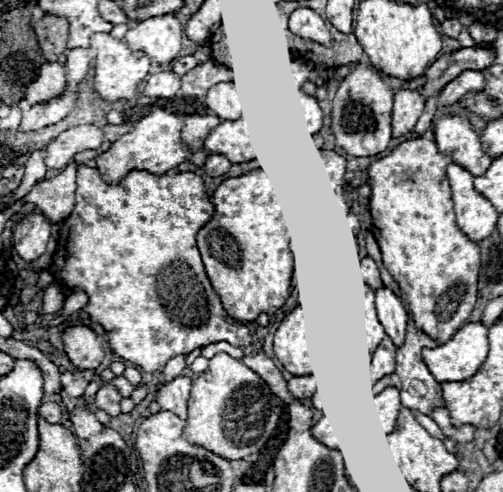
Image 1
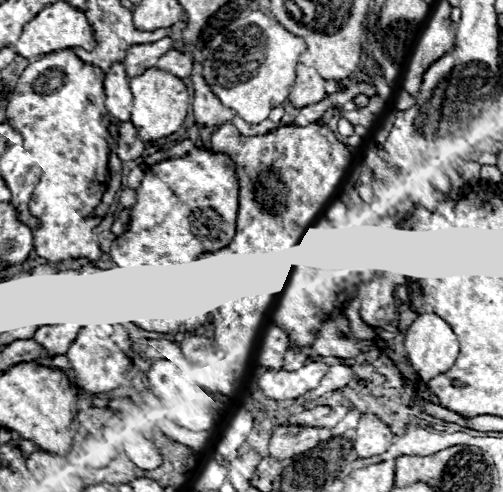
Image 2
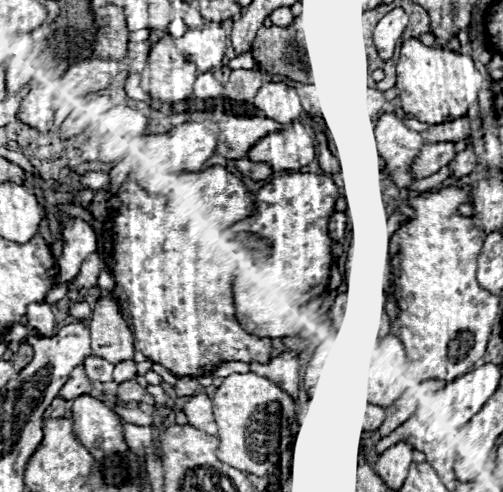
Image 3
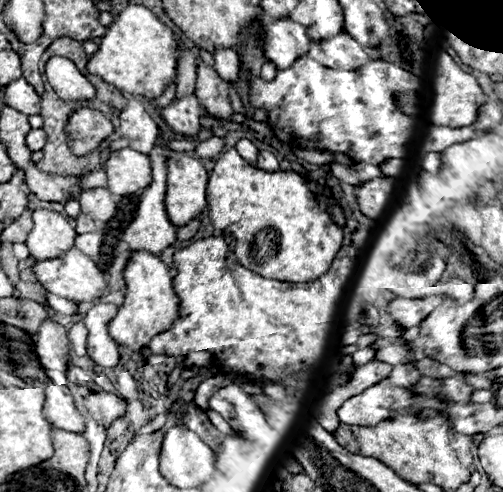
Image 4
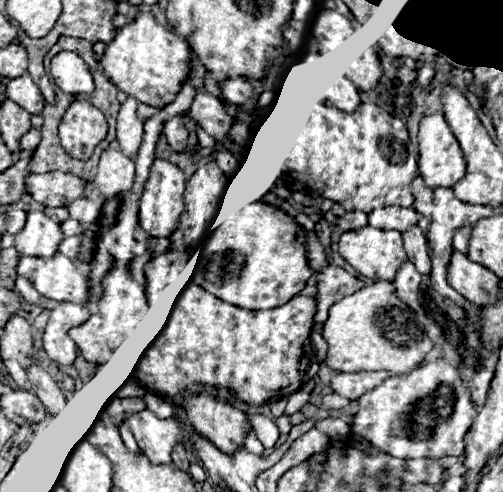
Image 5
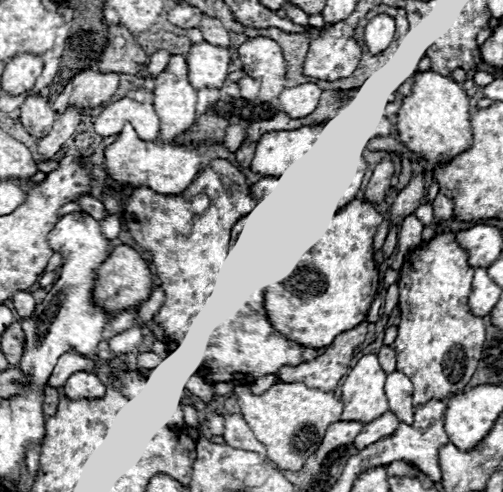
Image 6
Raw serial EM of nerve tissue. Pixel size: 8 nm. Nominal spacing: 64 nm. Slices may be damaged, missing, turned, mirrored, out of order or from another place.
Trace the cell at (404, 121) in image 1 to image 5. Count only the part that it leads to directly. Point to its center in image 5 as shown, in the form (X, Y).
(210, 110)

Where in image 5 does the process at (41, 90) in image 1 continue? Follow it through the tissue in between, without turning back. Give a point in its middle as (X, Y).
(16, 339)

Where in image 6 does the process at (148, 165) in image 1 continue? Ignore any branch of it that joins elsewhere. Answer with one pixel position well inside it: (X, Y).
(167, 169)

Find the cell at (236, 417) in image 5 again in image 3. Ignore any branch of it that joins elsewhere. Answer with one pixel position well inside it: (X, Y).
(110, 337)

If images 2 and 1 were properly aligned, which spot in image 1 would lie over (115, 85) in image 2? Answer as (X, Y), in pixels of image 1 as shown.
(394, 327)

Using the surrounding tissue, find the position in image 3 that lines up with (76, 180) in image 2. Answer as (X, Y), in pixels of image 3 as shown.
(420, 250)

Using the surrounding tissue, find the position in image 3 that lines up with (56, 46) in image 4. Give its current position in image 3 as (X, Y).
(418, 12)

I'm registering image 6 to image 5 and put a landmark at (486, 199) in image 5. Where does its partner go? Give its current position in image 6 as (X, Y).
(449, 474)

